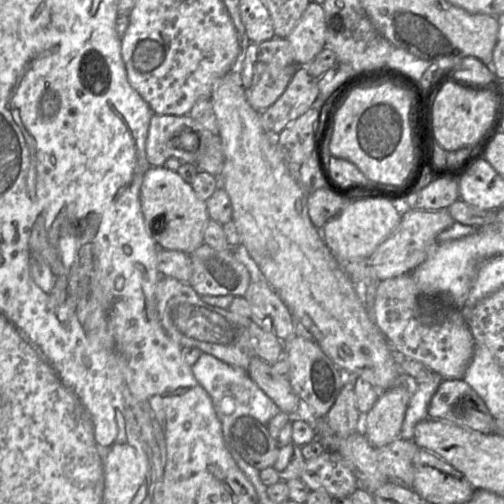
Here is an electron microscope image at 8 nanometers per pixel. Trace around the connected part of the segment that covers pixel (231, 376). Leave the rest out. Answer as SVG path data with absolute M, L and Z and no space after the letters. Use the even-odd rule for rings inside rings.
M202 352L198 360L191 366L191 371L212 400L213 407L222 425L223 436L242 416L250 416L266 426L281 411L249 377L246 370L229 365L213 355Z

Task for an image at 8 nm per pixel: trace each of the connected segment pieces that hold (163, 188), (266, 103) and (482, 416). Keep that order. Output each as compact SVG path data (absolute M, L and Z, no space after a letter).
M150 167L144 174L140 202L146 229L159 248L189 255L204 244L204 230L210 219L206 202L196 195L191 184L184 181L176 171Z
M257 62L251 86L245 89L250 105L257 111L264 111L283 94L297 71L297 64L276 67L265 62Z
M443 380L428 407L428 418L445 420L482 434L495 434L496 420L484 401L463 380Z

